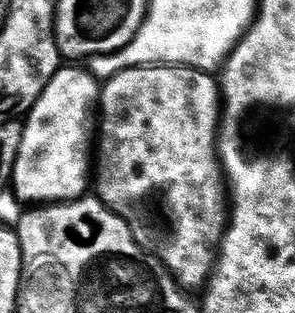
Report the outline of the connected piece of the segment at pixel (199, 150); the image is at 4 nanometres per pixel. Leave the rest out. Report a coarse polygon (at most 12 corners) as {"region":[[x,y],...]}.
{"region":[[218,78],[104,82],[96,196],[186,291],[217,263]]}

